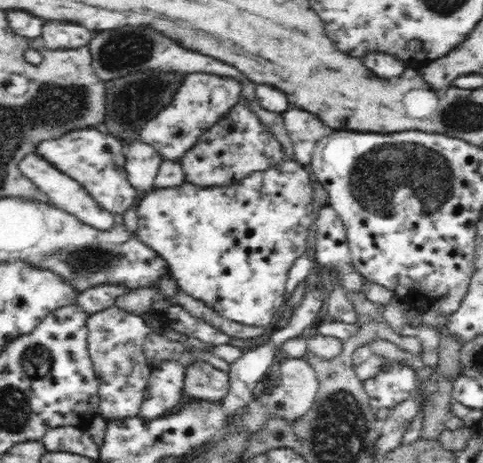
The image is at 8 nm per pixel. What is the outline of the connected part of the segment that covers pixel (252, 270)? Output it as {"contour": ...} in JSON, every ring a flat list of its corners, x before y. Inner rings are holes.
{"contour":[[293,158,286,159,283,163,275,167,267,168,267,170,257,170,247,174,245,178,239,181,229,183,227,185,196,185,189,181,179,183,179,186,168,187,151,187,140,193,135,204,133,204,134,212,136,213,136,229,134,234,153,252,156,252,166,263,167,274,173,277,178,286,187,291,196,299,207,303,210,308,213,308,222,318,227,318,251,326,261,326,268,328,271,319,277,312,286,308,284,298,285,288,287,288,287,280,289,280,289,270,295,264,295,260,299,260,307,246,310,246,312,239,313,226,317,214,313,212,311,204,313,201,313,177,306,166,299,164]]}

